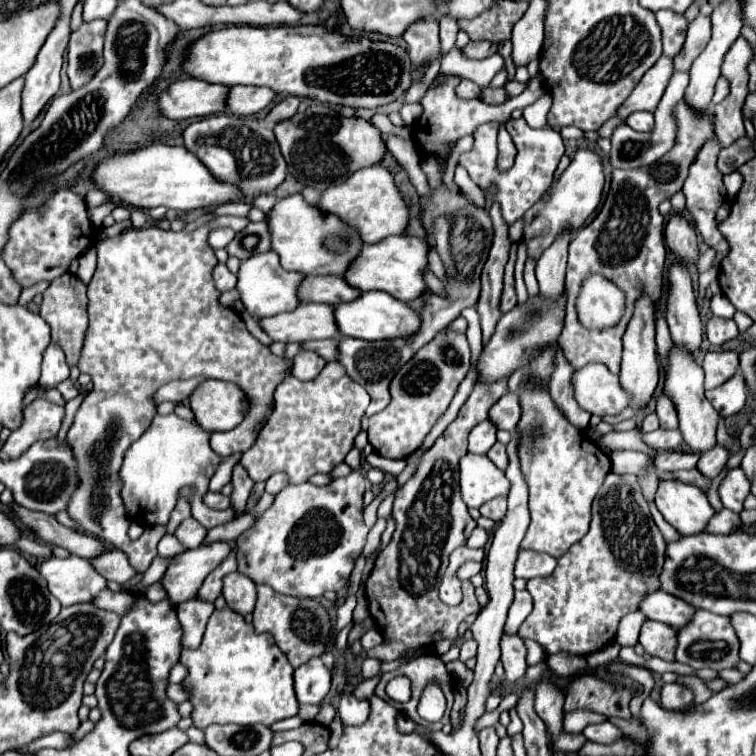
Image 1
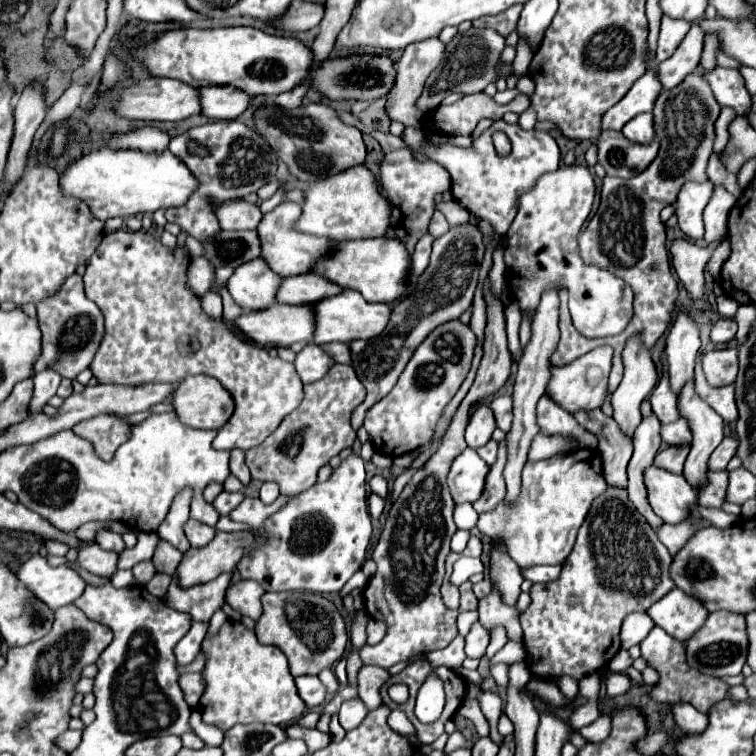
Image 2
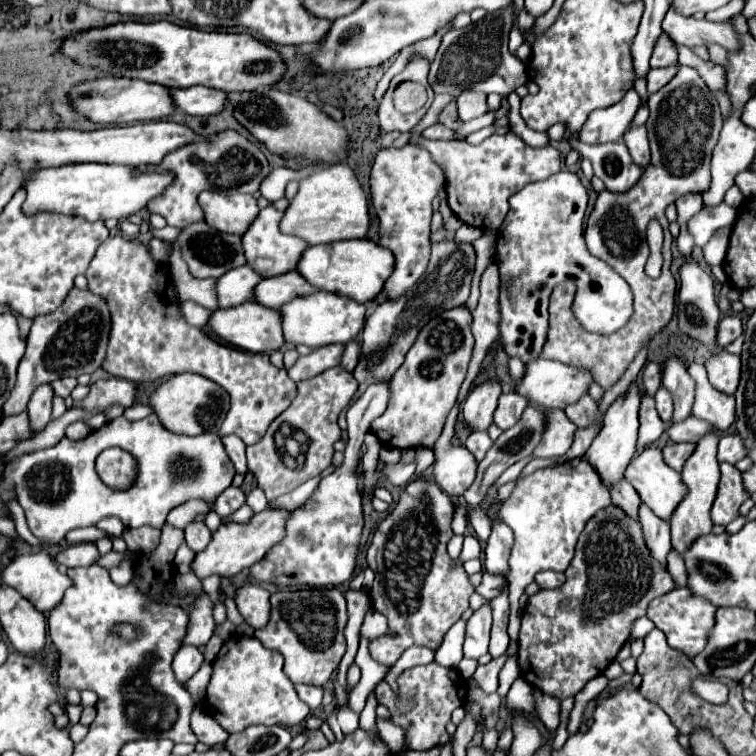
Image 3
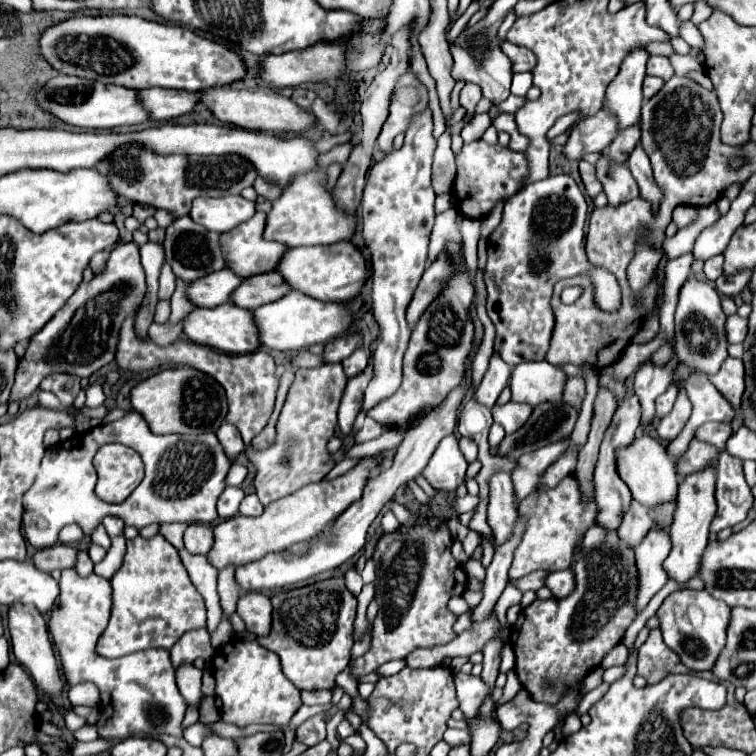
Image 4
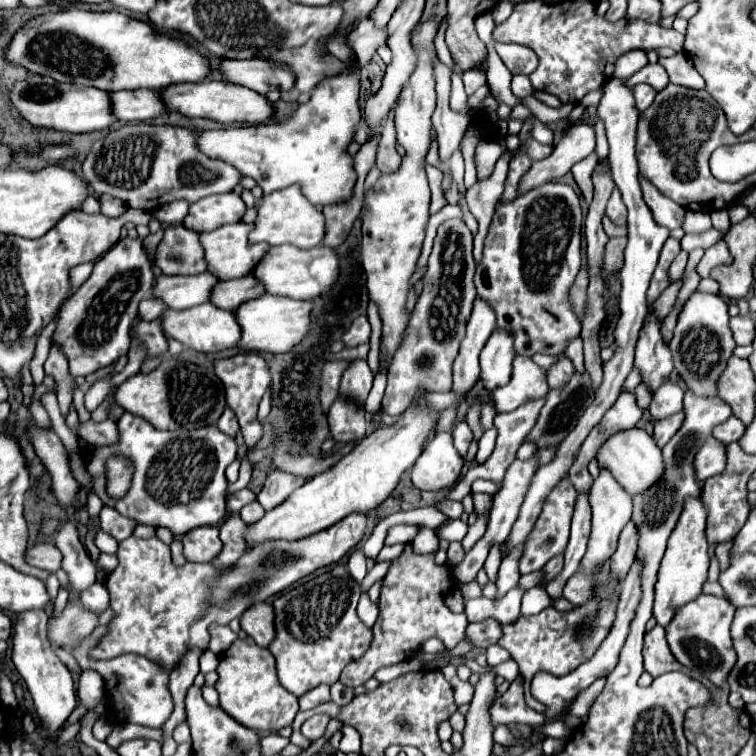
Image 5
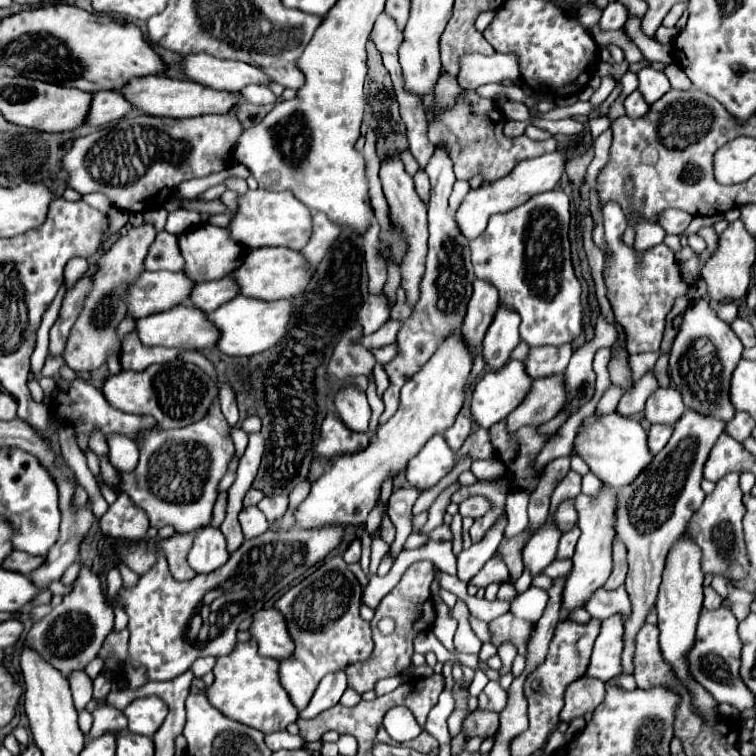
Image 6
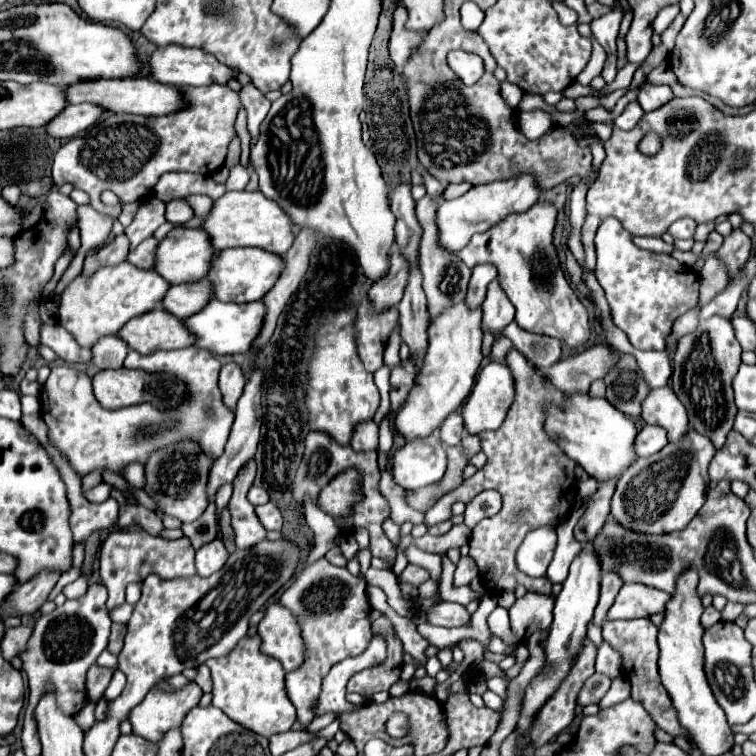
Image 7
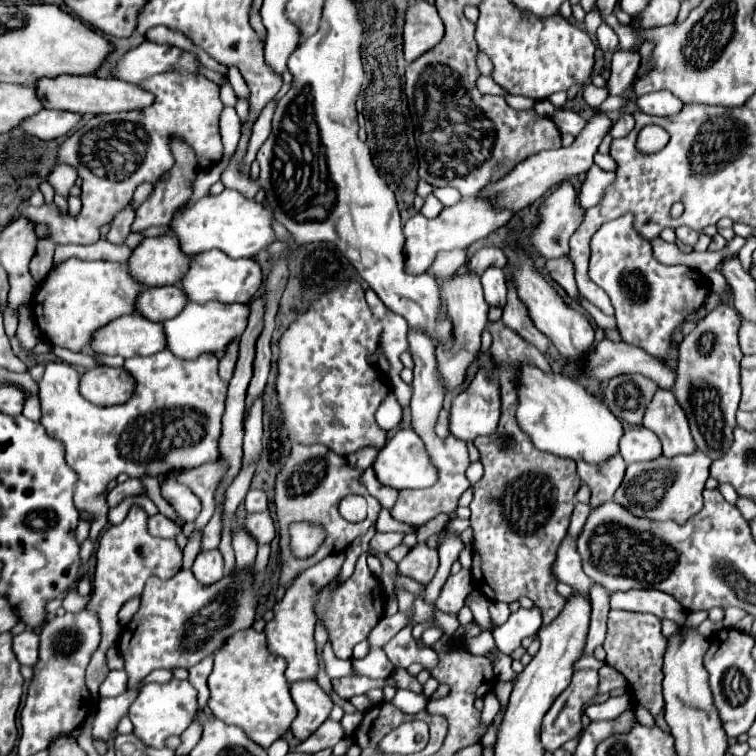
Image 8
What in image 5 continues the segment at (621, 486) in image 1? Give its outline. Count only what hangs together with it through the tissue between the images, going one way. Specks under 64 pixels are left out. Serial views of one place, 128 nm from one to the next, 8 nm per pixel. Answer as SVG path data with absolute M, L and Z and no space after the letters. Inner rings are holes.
M606 564L606 568L602 568L596 574L596 580L598 580L596 596L594 596L594 600L586 602L584 606L578 606L570 612L558 612L554 606L550 606L536 616L530 616L530 618L520 616L512 624L502 624L502 636L500 636L498 644L502 648L506 648L510 652L510 656L518 662L520 674L524 676L526 704L536 712L544 712L542 710L544 706L538 700L534 700L530 694L532 676L540 670L552 672L554 676L566 676L568 672L576 670L582 662L590 660L590 656L602 644L602 640L606 638L606 634L614 622L616 604L618 604L618 596L620 596L620 584L610 578L608 564Z

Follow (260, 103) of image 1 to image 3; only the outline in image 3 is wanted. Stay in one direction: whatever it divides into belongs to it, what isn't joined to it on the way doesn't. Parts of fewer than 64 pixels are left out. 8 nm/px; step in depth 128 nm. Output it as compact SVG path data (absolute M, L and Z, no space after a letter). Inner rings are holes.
M206 86L170 90L170 96L174 100L176 110L182 110L184 114L192 114L192 116L210 116L226 106L226 92Z

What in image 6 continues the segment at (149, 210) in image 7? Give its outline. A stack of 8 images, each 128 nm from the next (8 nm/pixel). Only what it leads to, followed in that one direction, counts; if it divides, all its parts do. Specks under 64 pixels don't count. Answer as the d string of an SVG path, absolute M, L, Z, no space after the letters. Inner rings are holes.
M144 222L142 226L132 226L124 236L120 236L118 242L110 246L108 252L104 252L98 258L100 270L94 276L94 288L84 302L84 310L80 318L72 326L72 332L66 340L66 348L62 356L64 362L74 372L82 372L82 370L90 372L90 370L100 368L106 362L106 356L120 346L114 330L118 322L124 320L126 316L126 306L122 302L122 296L126 292L126 286L130 286L132 280L144 270L142 262L148 252L148 246L154 242L154 236L156 236L156 230L150 222Z

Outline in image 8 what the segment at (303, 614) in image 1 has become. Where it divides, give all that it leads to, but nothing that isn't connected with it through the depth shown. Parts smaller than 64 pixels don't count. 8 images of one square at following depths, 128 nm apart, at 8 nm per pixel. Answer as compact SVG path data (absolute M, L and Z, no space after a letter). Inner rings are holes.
M362 554L356 562L354 574L348 578L348 582L338 584L332 582L320 592L320 600L316 604L316 612L322 614L324 626L328 628L330 642L334 648L334 654L342 660L348 660L352 656L352 648L368 638L368 632L384 618L384 606L386 606L386 594L380 584L380 580L370 572L366 566L366 554ZM316 678L291 684L290 694L298 708L298 714L290 724L290 732L298 742L304 742L330 716L334 704L324 694Z

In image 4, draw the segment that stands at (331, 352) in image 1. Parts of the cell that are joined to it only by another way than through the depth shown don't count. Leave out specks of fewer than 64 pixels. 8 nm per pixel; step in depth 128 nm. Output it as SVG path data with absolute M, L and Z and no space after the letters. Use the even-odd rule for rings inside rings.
M360 348L354 354L350 354L346 360L342 360L342 366L344 366L344 374L348 378L354 378L360 372L364 372L364 368L368 366L368 354Z

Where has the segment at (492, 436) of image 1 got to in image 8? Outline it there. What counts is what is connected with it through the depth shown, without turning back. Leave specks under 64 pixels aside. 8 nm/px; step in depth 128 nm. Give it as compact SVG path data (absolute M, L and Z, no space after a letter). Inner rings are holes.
M492 266L486 268L480 276L486 302L490 306L504 306L506 304L506 284L504 284L504 270Z

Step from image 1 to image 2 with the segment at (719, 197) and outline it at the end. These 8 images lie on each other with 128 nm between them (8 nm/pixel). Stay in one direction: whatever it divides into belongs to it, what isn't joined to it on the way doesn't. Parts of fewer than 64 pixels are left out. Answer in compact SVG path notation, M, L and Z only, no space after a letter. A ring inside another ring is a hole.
M710 180L704 184L686 182L682 186L674 206L676 206L676 216L678 216L678 226L688 240L700 240L704 236L702 210L708 204L710 196L712 196Z

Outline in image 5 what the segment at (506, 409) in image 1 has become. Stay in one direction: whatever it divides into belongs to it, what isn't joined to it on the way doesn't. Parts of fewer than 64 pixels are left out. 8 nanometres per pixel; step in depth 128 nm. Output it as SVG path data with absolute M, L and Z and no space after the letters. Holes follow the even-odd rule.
M540 398L540 400L530 400L530 402L522 404L520 408L512 410L512 412L496 414L496 418L494 418L494 428L498 430L498 442L496 442L496 448L494 448L492 456L490 456L484 464L472 466L472 468L450 488L446 500L462 500L462 498L470 492L470 486L472 486L472 482L474 482L476 478L486 478L486 480L496 480L496 482L500 482L500 480L504 478L506 468L508 468L508 466L512 464L512 460L516 458L516 450L518 450L520 444L526 440L528 430L532 430L532 428L536 426L536 420L538 420L538 416L540 416L540 408L542 408L542 406L544 406L544 398Z

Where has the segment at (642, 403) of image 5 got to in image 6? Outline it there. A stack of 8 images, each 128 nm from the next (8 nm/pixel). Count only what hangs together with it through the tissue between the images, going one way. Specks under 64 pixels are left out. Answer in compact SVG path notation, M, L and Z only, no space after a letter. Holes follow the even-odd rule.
M662 353L656 362L656 366L654 366L660 386L668 386L670 384L670 380L668 380L669 356L670 353Z

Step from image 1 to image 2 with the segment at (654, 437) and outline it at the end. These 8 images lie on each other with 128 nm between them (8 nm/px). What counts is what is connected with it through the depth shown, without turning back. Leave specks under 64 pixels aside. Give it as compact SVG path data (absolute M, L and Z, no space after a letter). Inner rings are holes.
M682 416L676 422L662 426L660 434L662 434L662 440L670 446L684 446L692 442L692 430L688 428L688 422L682 420Z

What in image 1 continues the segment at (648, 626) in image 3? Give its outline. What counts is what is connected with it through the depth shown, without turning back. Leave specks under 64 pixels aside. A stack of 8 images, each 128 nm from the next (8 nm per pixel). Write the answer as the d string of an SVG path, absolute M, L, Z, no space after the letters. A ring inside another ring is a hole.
M638 610L638 612L632 612L628 616L624 616L620 620L620 626L618 626L618 634L616 634L616 642L620 646L634 646L638 642L638 636L640 636L640 628L642 628L642 622L646 620L646 616Z

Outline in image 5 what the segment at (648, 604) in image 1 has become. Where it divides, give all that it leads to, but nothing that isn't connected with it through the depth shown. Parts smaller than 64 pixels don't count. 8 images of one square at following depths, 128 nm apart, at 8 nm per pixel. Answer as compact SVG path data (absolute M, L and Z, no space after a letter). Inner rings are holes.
M700 594L694 602L688 602L676 612L676 618L666 628L666 640L674 654L674 658L688 670L698 670L704 678L708 678L718 690L728 690L728 672L732 672L736 664L736 652L732 648L732 620L736 608L716 596Z

